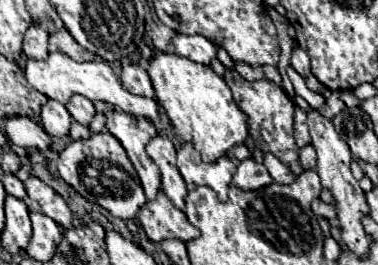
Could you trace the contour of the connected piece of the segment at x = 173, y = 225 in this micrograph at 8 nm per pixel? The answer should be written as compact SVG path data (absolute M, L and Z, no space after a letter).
M158 192L156 200L146 202L144 208L140 208L138 220L152 242L162 240L190 242L200 236L200 230L188 222L186 214L178 210L168 200L168 196L164 196L164 192Z

